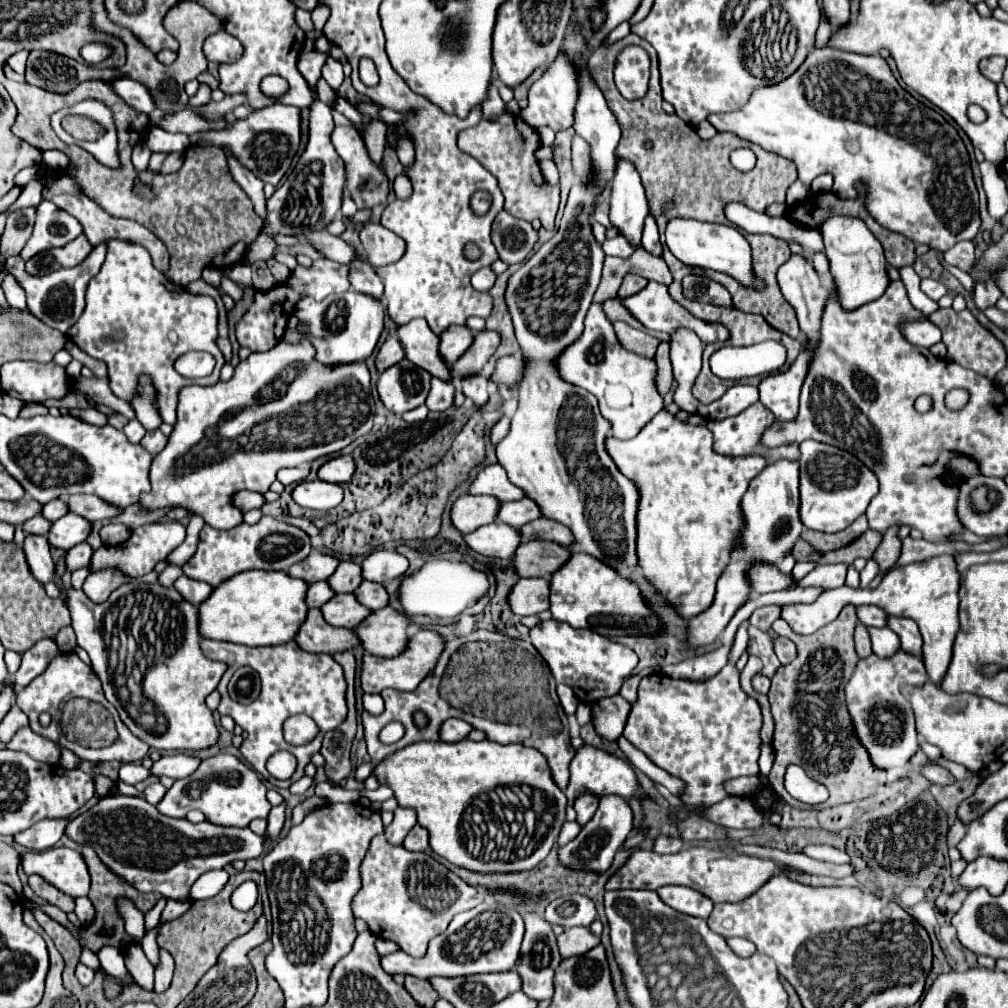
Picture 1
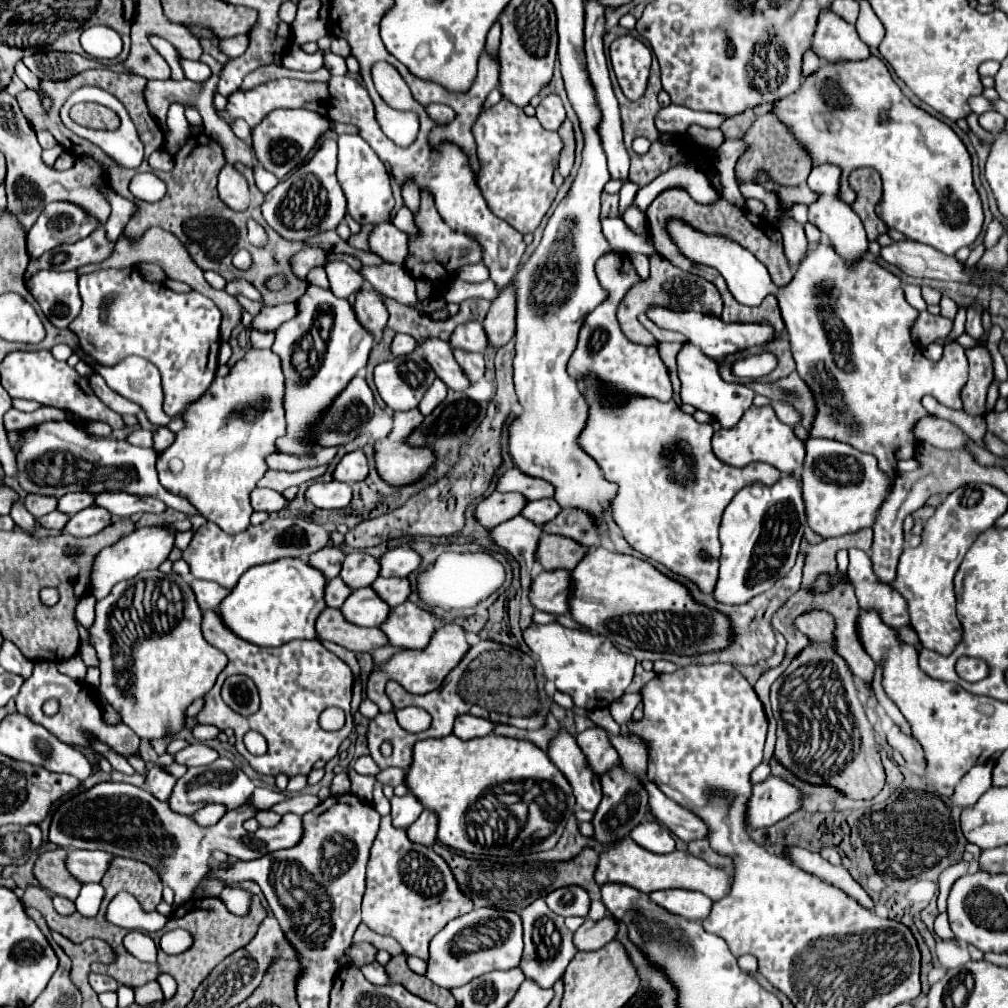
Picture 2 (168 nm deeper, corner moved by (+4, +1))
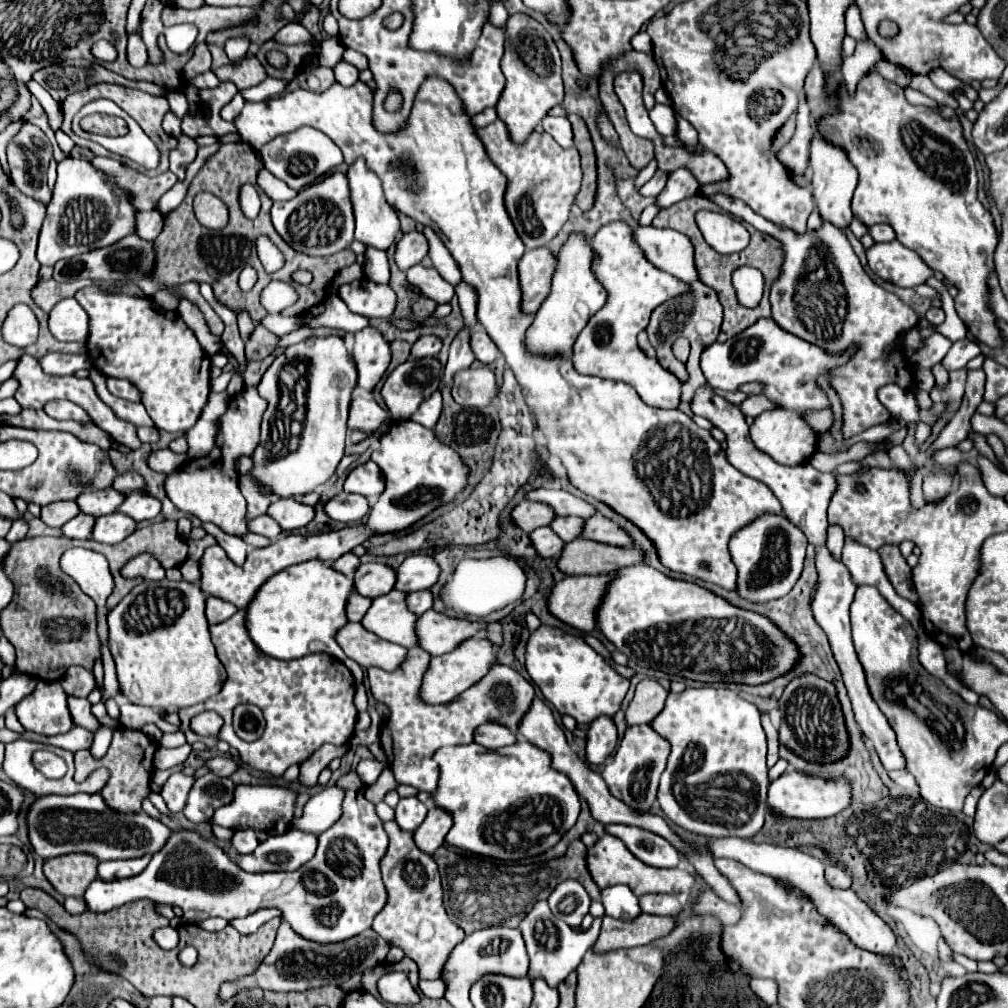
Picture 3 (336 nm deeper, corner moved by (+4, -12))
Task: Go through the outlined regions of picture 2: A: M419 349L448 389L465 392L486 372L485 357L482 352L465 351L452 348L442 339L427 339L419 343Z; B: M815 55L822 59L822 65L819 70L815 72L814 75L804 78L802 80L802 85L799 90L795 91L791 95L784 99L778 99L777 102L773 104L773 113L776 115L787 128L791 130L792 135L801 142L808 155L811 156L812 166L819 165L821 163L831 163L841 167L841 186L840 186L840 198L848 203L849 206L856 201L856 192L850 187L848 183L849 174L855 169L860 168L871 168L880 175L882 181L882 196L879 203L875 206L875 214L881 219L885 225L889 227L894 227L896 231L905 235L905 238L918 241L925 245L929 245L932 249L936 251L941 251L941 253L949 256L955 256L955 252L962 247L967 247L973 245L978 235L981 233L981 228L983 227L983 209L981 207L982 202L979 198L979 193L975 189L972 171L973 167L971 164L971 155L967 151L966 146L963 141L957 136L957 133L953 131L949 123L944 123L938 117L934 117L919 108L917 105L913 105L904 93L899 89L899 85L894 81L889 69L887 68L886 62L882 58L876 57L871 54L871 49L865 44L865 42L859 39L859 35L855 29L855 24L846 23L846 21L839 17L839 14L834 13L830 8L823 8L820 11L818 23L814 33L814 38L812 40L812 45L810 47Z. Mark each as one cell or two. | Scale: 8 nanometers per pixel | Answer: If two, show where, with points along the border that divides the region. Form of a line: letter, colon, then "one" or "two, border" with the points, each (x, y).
A: two, border (452, 348), (451, 352), (454, 360), (472, 383)
B: two, border (872, 55), (860, 60), (822, 62)

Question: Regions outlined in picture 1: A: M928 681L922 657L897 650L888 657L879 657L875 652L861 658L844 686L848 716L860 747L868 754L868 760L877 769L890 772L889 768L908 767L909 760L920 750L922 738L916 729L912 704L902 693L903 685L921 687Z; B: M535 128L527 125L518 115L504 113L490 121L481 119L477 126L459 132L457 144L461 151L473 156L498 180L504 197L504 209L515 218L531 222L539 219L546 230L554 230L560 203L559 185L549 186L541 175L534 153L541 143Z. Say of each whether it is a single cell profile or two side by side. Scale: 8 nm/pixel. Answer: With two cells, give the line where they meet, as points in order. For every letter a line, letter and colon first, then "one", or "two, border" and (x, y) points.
A: one
B: one

